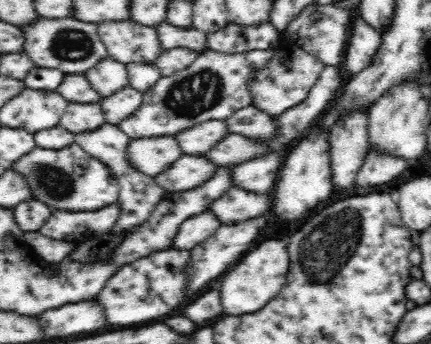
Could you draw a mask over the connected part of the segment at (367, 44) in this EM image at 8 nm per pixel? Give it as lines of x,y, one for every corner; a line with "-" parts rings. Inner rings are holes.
361,16
355,18
350,28
350,37
343,62
351,74
355,75
369,66
370,60
381,46
381,37
382,34
373,26
365,23

